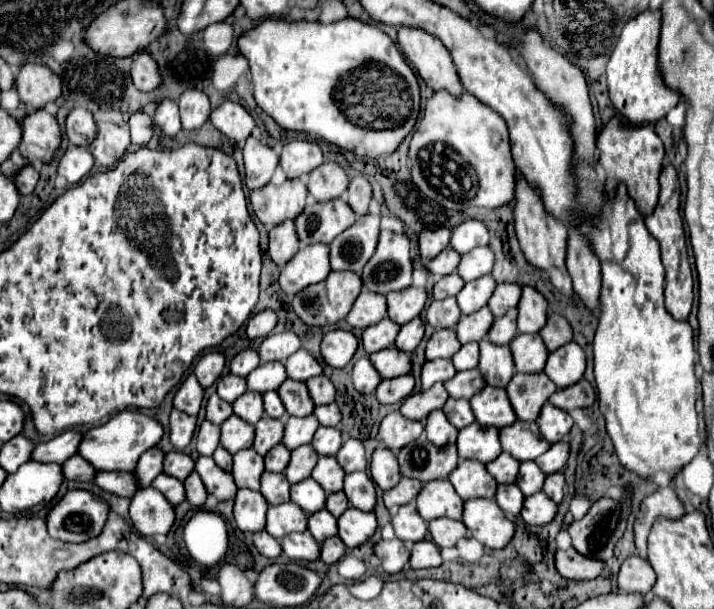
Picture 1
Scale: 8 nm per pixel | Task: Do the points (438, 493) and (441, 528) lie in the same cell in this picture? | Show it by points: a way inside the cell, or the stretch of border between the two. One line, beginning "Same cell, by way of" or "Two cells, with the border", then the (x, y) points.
Two cells, with the border (428, 523), (430, 523), (430, 521), (436, 520), (437, 518), (442, 517), (447, 517), (453, 520), (462, 520)

